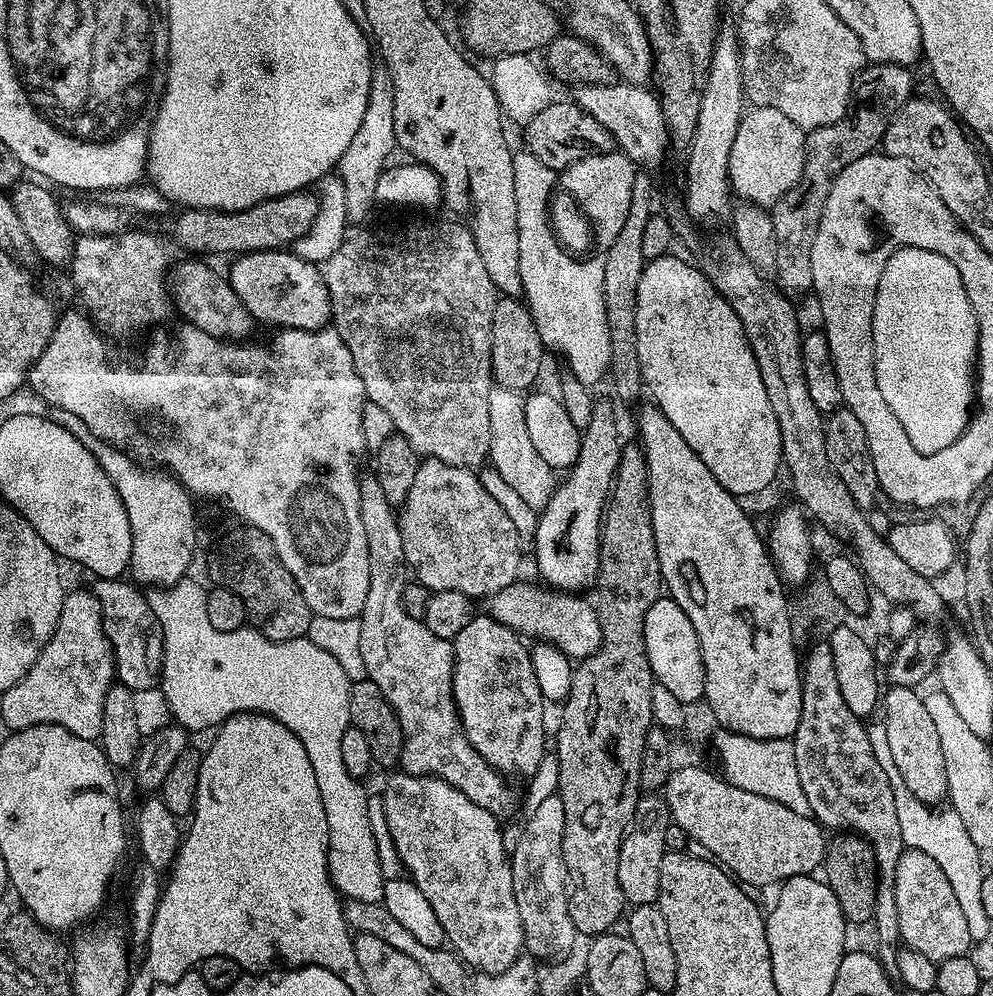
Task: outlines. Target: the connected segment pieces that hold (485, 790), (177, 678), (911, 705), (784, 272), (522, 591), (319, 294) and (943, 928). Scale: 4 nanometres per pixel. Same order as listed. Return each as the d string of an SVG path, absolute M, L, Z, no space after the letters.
M375 474L360 476L360 513L362 514L362 530L366 530L366 546L370 554L370 590L366 590L366 602L359 614L362 630L362 662L366 662L366 677L376 685L391 706L401 728L403 748L400 752L399 767L404 770L435 770L438 779L445 780L450 786L462 790L470 802L478 802L486 810L500 808L500 804L508 804L508 796L504 796L505 777L495 772L470 746L460 725L460 716L456 712L456 703L452 697L452 671L454 670L454 654L452 641L438 638L432 634L423 620L410 618L402 606L402 594L406 583L406 565L400 521L394 506L386 502L386 494L382 494L382 486Z
M182 579L170 588L147 593L148 604L160 623L164 639L164 661L158 687L166 698L172 720L192 734L207 728L215 729L240 712L258 712L282 722L282 726L302 742L306 758L310 758L310 766L314 766L314 778L318 778L318 794L322 794L322 806L326 810L328 873L332 885L345 901L381 903L385 879L367 814L369 793L357 777L349 774L342 762L342 734L350 727L351 683L346 678L346 670L342 670L322 646L314 646L312 640L303 636L293 640L268 640L251 626L229 633L214 630L204 613L206 588L201 584L196 580L187 584Z
M889 687L882 696L882 712L883 708L882 722L886 726L890 755L894 757L894 766L898 766L898 774L902 774L902 782L906 782L910 794L933 806L947 801L946 758L942 758L942 741L926 711L924 696L915 688Z
M869 63L856 74L852 83L851 107L843 120L830 126L811 129L806 136L804 173L796 186L773 204L770 209L774 238L776 239L776 270L779 287L789 297L809 295L812 292L814 270L810 270L810 250L818 222L824 218L824 207L834 178L850 162L867 156L881 147L886 130L896 111L908 103L912 92L911 67L902 64Z
M517 580L487 597L485 611L522 636L536 636L535 639L553 644L572 660L579 662L596 653L601 646L602 630L595 605L581 595L541 587Z
M292 250L246 252L235 257L230 271L232 289L253 321L276 324L277 329L314 330L325 327L332 319L332 307L323 271L296 255Z
M910 848L899 856L895 870L895 906L901 941L918 950L918 954L926 954L926 958L939 962L965 955L973 947L974 941L961 903L934 858L928 854Z

